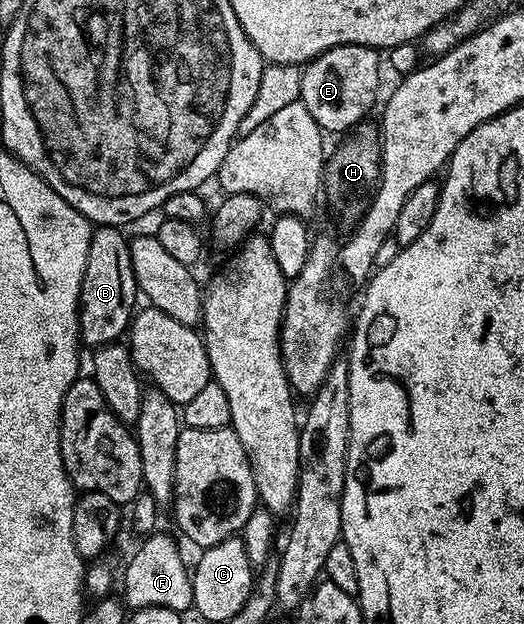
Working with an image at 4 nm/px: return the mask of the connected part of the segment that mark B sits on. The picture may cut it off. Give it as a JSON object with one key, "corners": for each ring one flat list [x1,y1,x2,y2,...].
{"corners":[[101,225,91,230,89,255,79,292,79,340,84,346,118,342,131,324,135,297,140,296,140,291,133,275,129,237,123,233,126,232,114,225]]}

